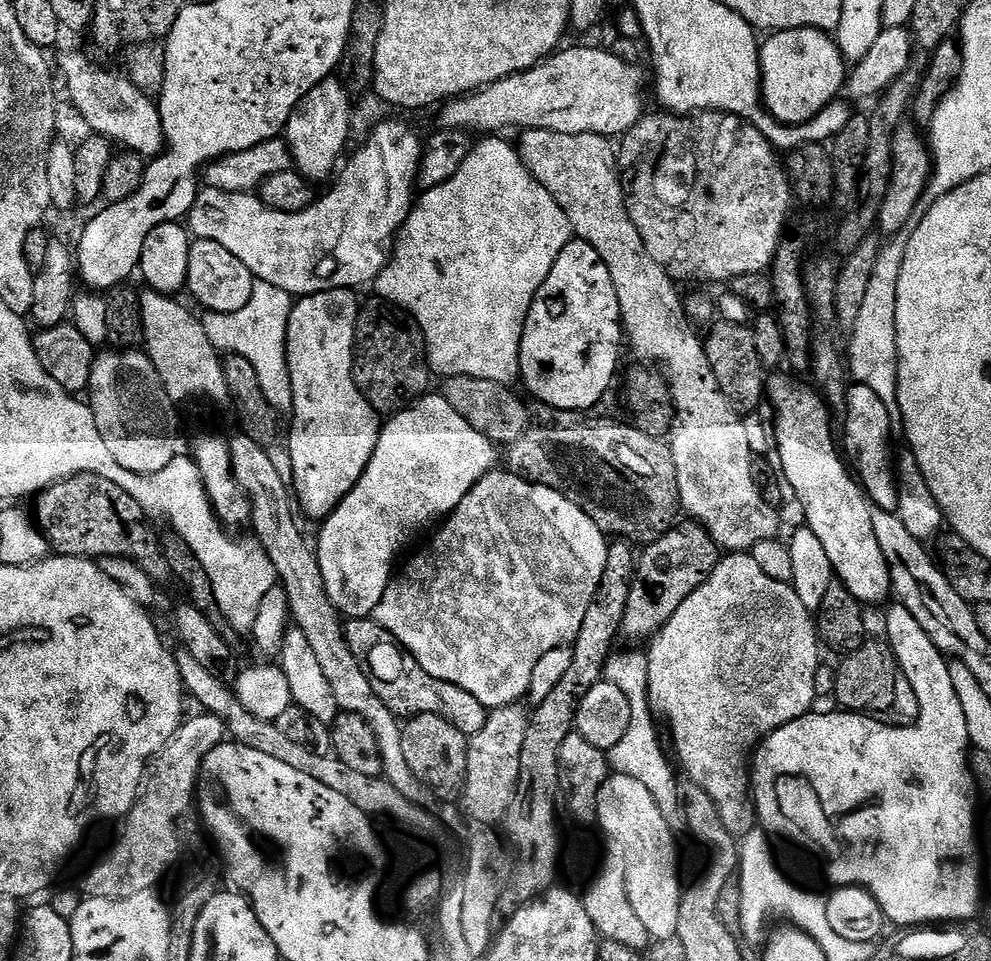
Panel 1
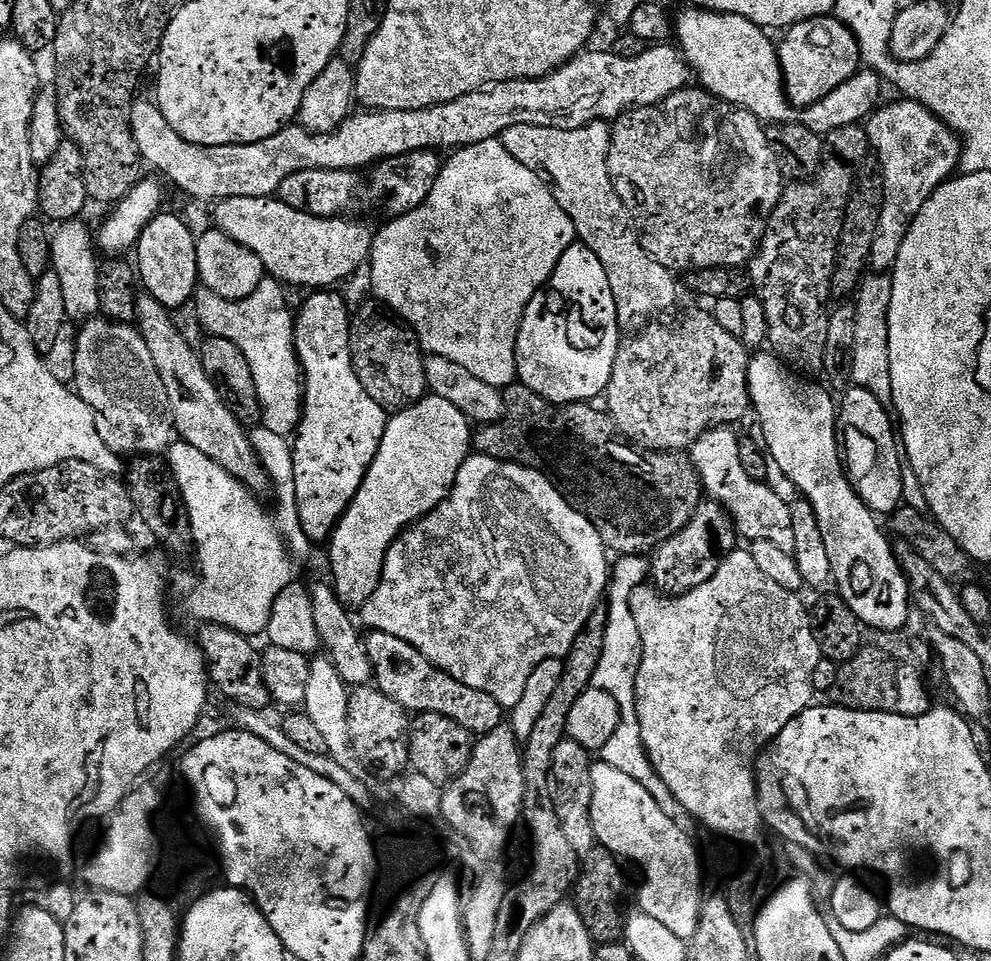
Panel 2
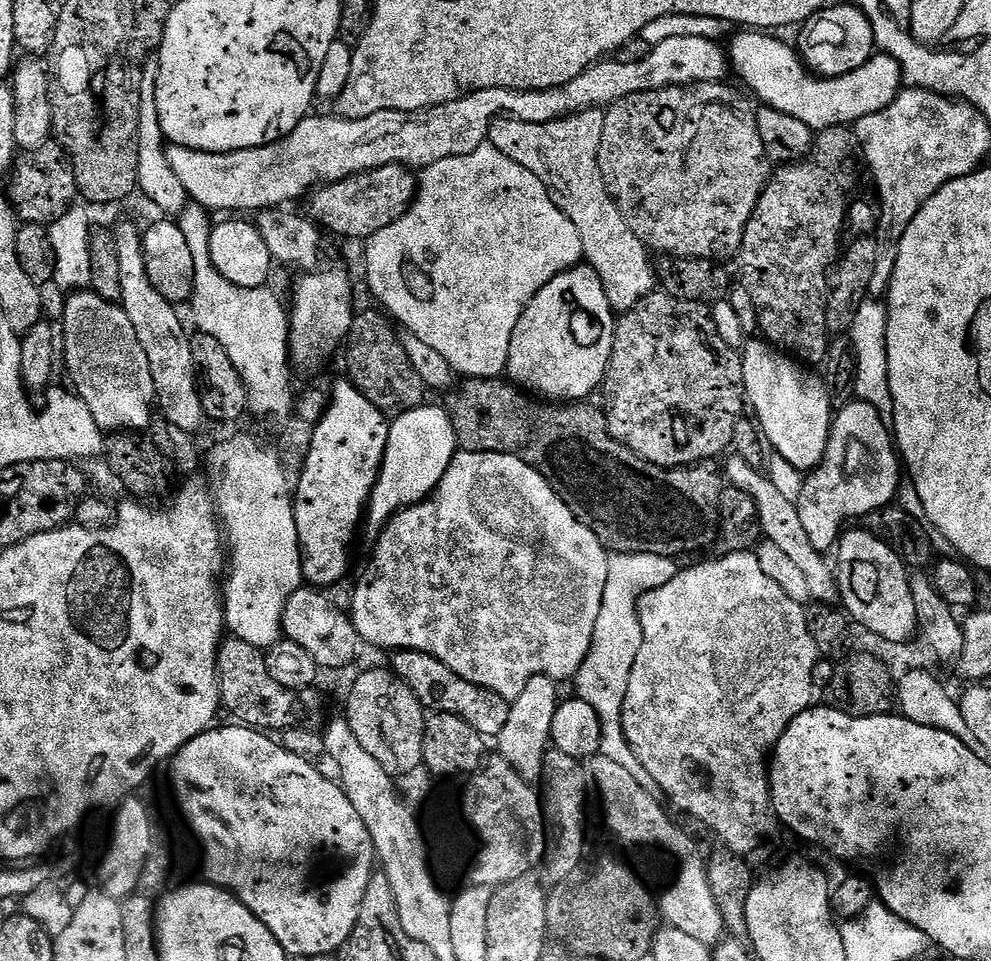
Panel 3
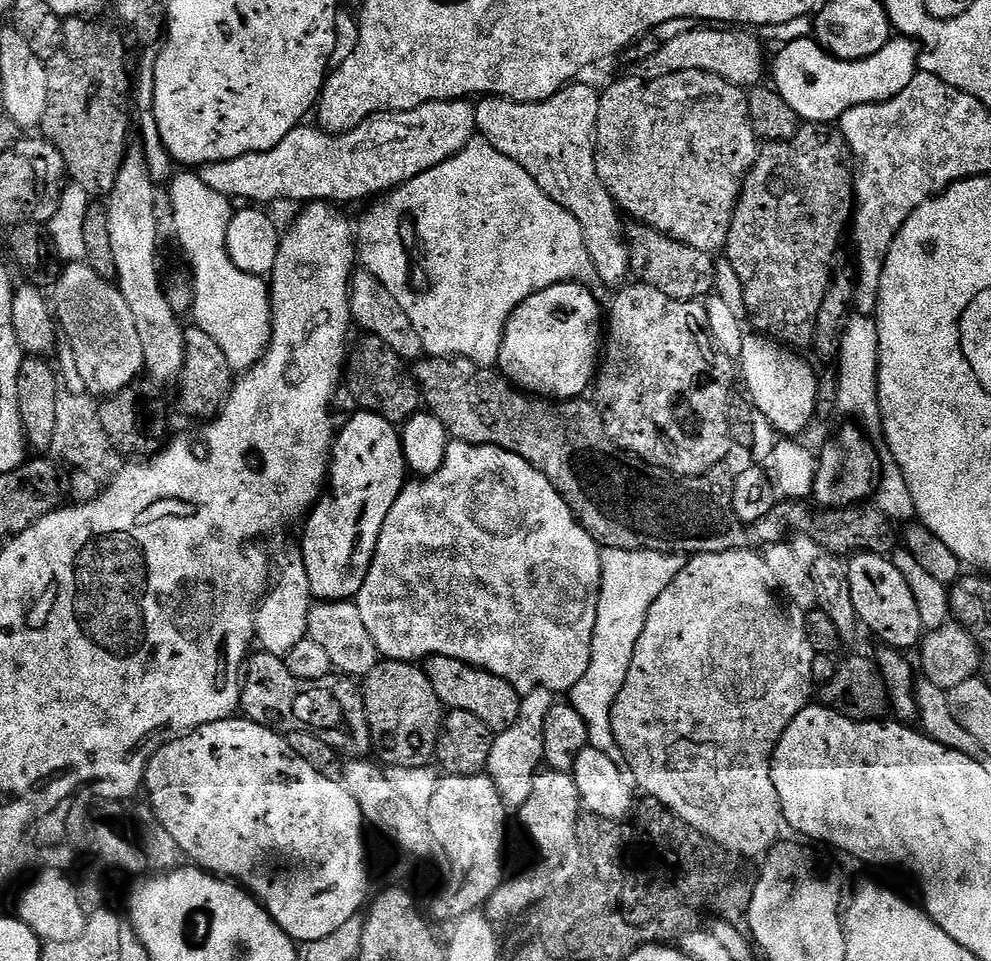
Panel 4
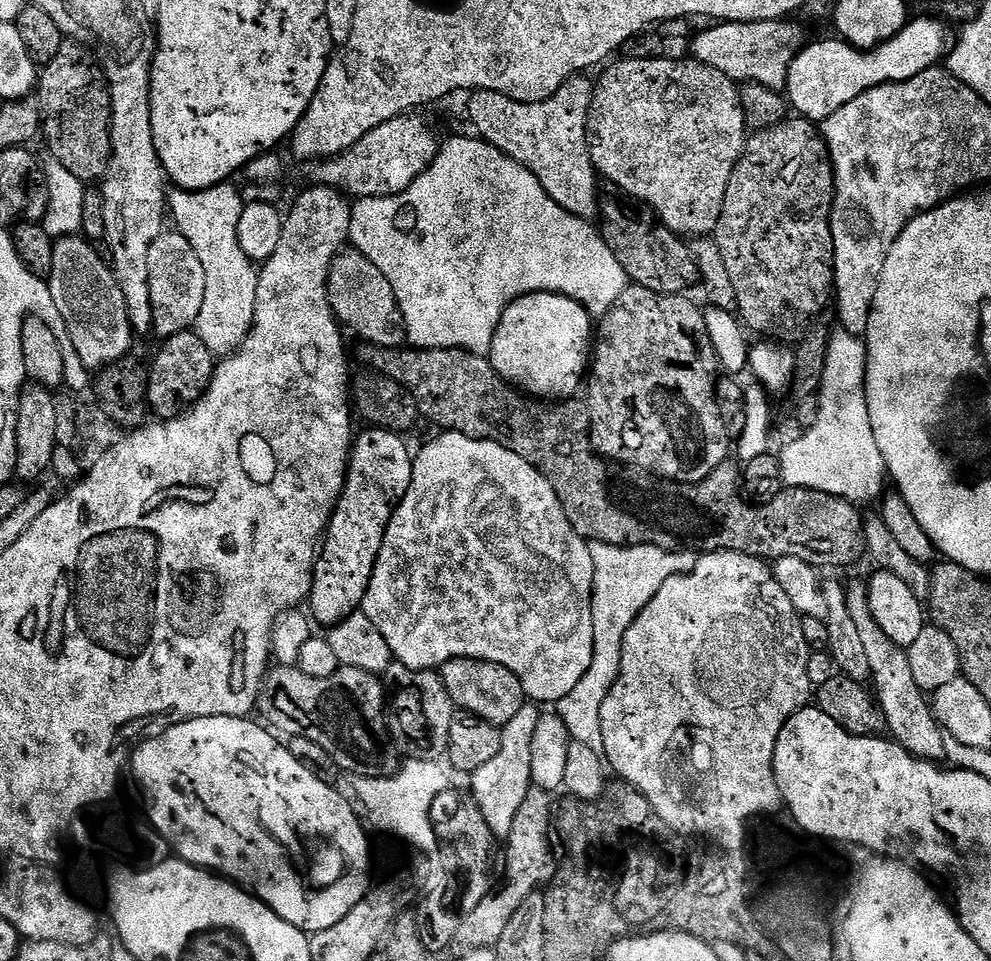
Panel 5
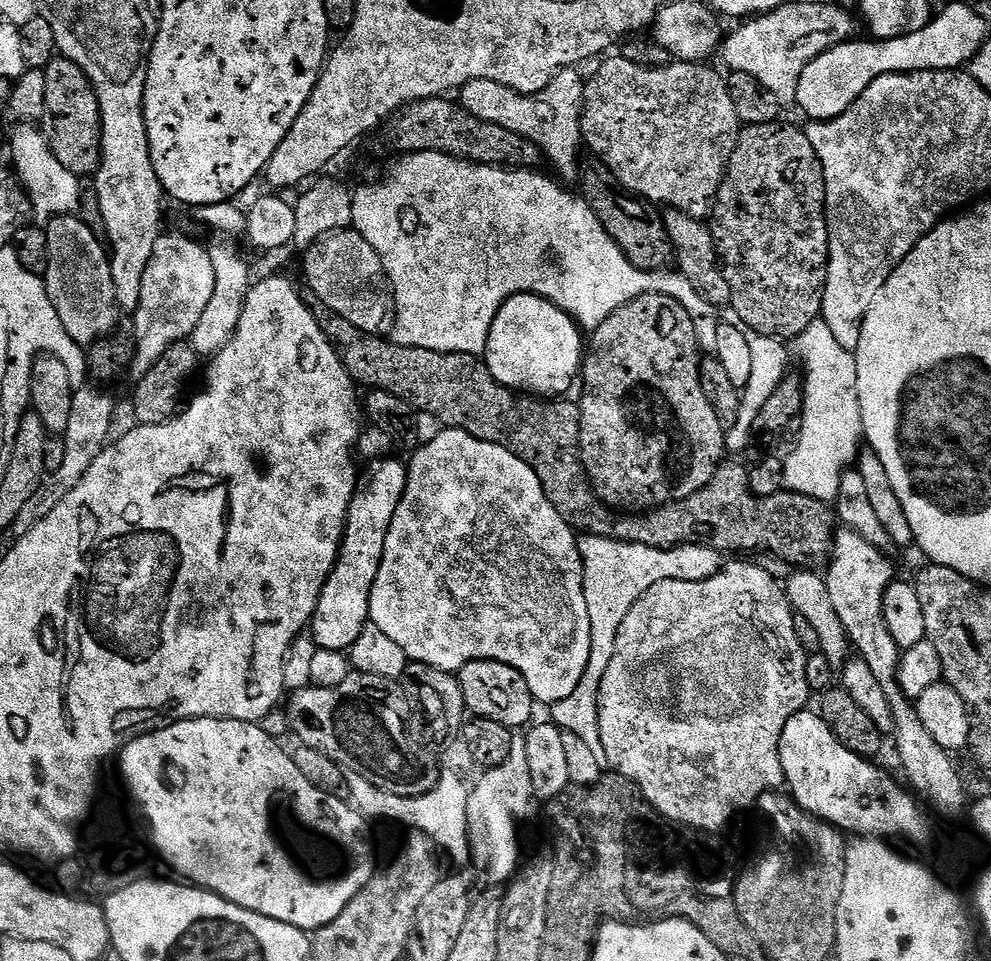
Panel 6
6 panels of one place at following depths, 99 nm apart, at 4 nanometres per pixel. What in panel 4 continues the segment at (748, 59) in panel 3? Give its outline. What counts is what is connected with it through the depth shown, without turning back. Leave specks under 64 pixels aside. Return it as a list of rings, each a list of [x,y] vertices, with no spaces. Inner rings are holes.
[[[893,38],[864,60],[840,60],[821,48],[815,39],[792,40],[770,64],[770,80],[778,94],[790,102],[801,121],[832,124],[848,108],[858,104],[877,104],[898,95],[918,71],[918,48],[911,39]]]

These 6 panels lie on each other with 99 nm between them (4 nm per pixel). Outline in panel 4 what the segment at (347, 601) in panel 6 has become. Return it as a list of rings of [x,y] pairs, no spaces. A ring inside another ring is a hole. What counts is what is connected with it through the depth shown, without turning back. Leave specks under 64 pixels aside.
[[[360,410],[355,414],[357,416],[352,416],[345,422],[341,432],[339,429],[335,433],[326,491],[303,521],[304,541],[298,544],[304,555],[310,590],[320,602],[352,600],[360,593],[362,582],[366,582],[366,574],[376,553],[378,538],[382,534],[382,522],[386,522],[386,514],[390,514],[394,502],[398,502],[398,494],[406,483],[404,445],[397,425],[373,412]]]

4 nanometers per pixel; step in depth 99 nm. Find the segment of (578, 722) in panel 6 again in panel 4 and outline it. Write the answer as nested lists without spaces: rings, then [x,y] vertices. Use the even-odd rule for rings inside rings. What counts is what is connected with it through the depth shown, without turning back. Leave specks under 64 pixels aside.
[[[605,548],[600,553],[600,601],[592,639],[592,657],[586,674],[582,674],[581,680],[572,688],[570,703],[586,724],[589,745],[602,750],[602,754],[615,764],[623,765],[624,755],[614,738],[612,707],[622,690],[622,682],[626,682],[630,658],[634,656],[634,646],[638,644],[642,626],[646,626],[650,606],[654,606],[658,594],[678,578],[685,563],[685,557],[675,552]]]

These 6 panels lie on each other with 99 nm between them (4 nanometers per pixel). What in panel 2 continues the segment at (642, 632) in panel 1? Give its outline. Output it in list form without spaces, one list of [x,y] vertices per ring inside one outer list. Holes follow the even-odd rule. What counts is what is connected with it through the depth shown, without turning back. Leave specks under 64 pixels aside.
[[[708,500],[696,505],[690,522],[678,534],[666,538],[650,553],[650,580],[663,595],[671,598],[682,596],[685,592],[694,590],[710,578],[718,570],[720,561],[729,552],[737,551],[738,533],[731,516],[724,511],[721,504]]]

